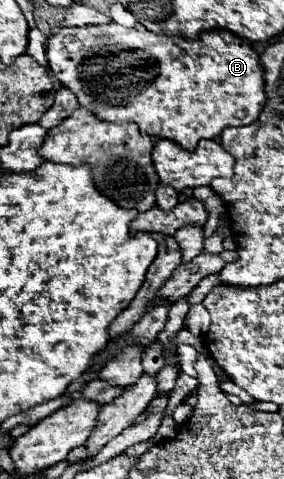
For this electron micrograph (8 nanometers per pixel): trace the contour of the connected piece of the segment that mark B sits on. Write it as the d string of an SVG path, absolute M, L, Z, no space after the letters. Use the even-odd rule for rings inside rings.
M116 22L84 28L58 28L56 34L48 38L46 56L58 82L74 92L78 104L90 110L96 118L114 124L134 122L142 134L172 140L188 152L192 152L202 138L216 140L228 126L248 126L258 118L266 102L258 54L246 40L226 30L210 30L202 32L196 40L186 40L178 36L150 34L142 24L136 24L132 30L126 30ZM146 64L156 64L156 68L150 72Z

